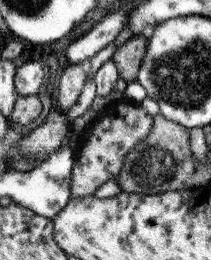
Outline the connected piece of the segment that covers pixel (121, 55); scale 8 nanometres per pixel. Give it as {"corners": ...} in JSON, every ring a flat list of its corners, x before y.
{"corners":[[135,35,119,46,113,56,112,60,117,66,119,77,127,83,137,81,143,56,147,52,147,42,149,42,148,35]]}

